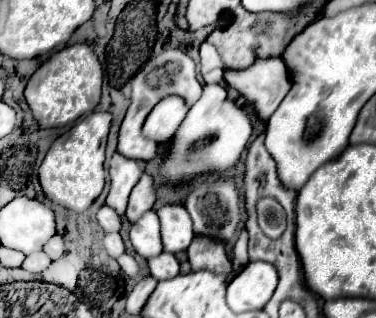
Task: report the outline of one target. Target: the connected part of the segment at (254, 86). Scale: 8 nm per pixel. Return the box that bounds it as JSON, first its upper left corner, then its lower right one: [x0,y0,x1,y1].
[225,58,291,120]

